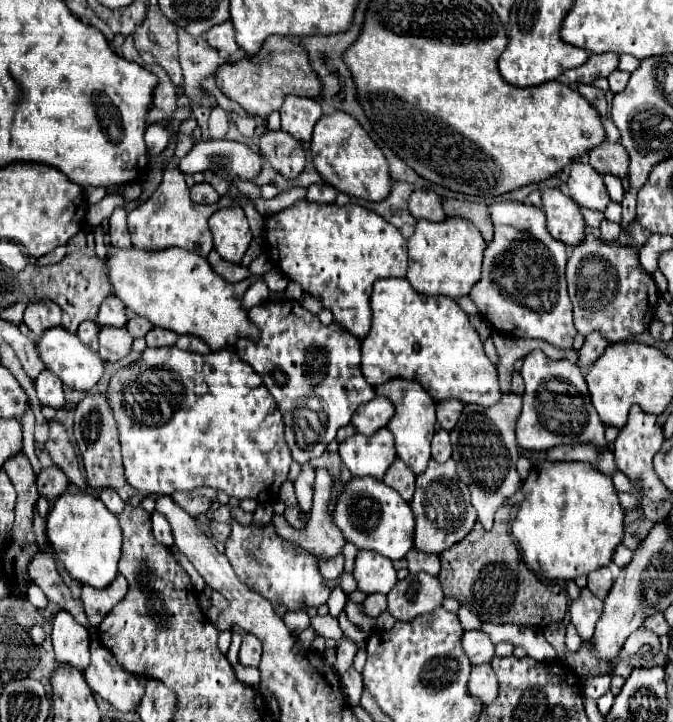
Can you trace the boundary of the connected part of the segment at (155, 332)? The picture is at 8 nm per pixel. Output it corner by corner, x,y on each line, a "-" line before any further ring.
153,327
147,335
147,347
171,347
177,341
177,333
169,331
169,329
161,329
161,327

